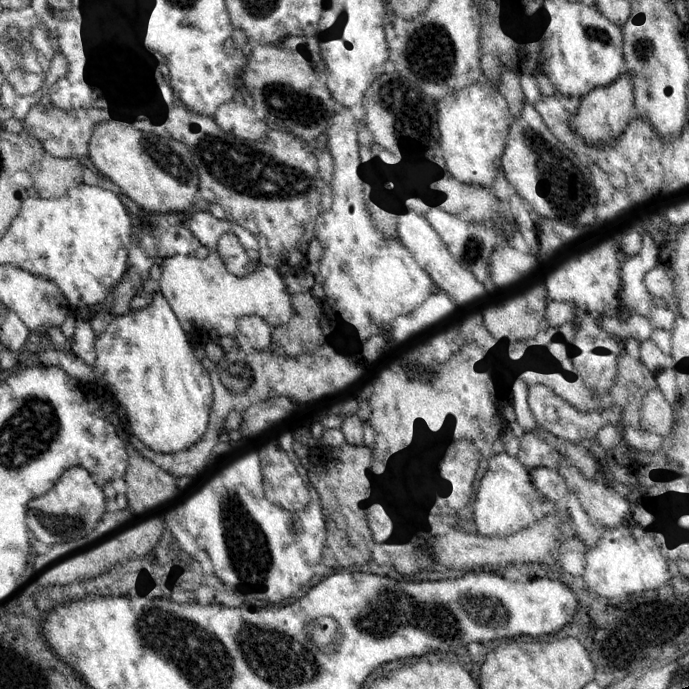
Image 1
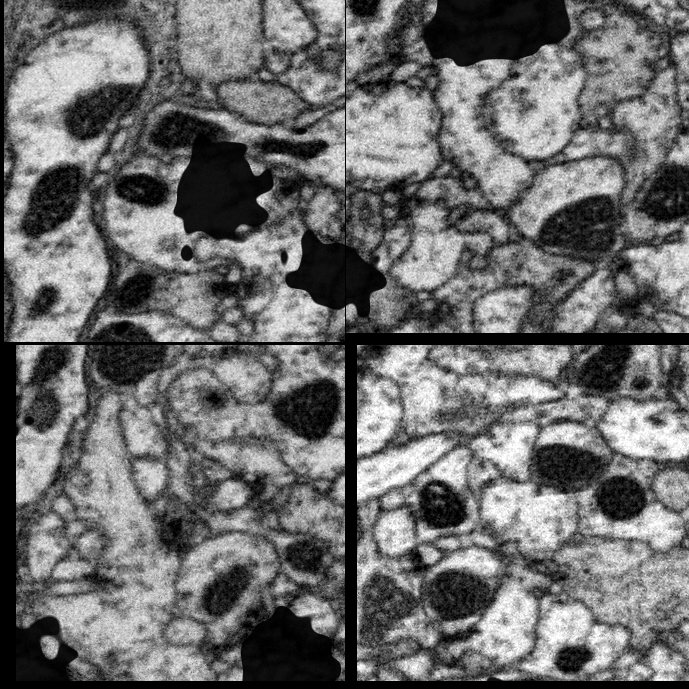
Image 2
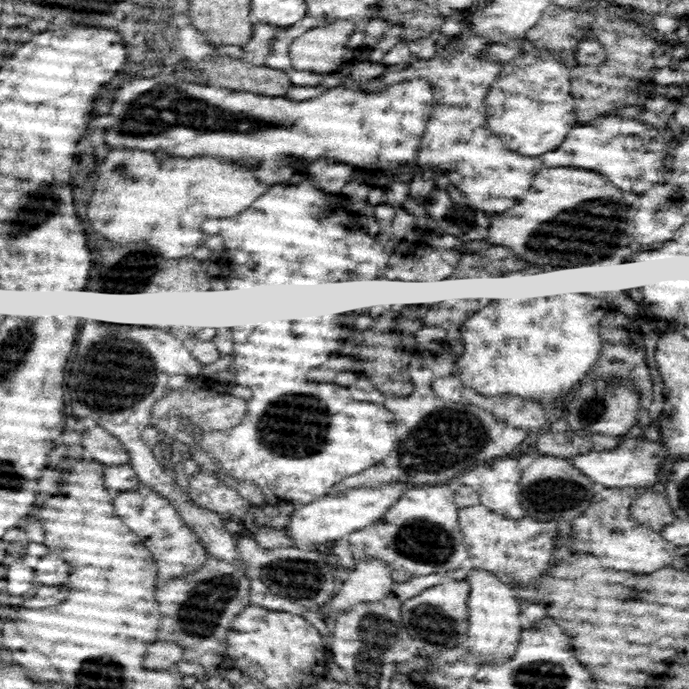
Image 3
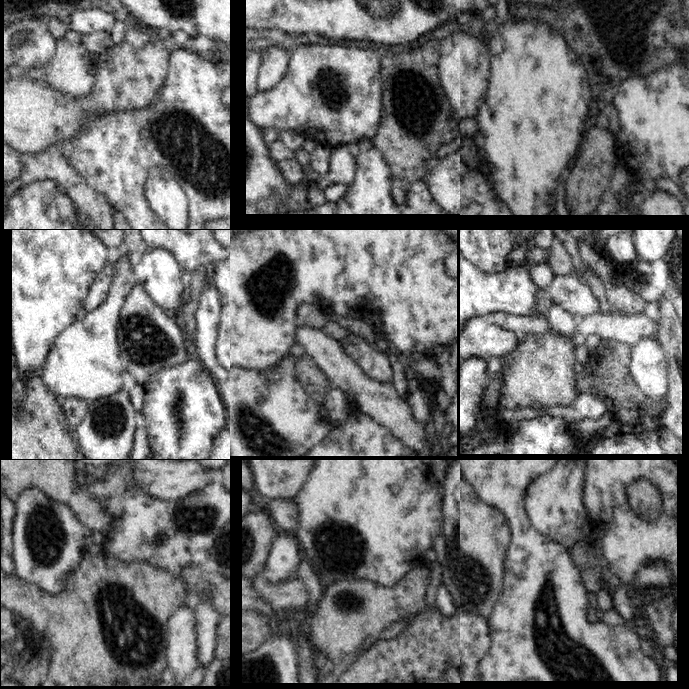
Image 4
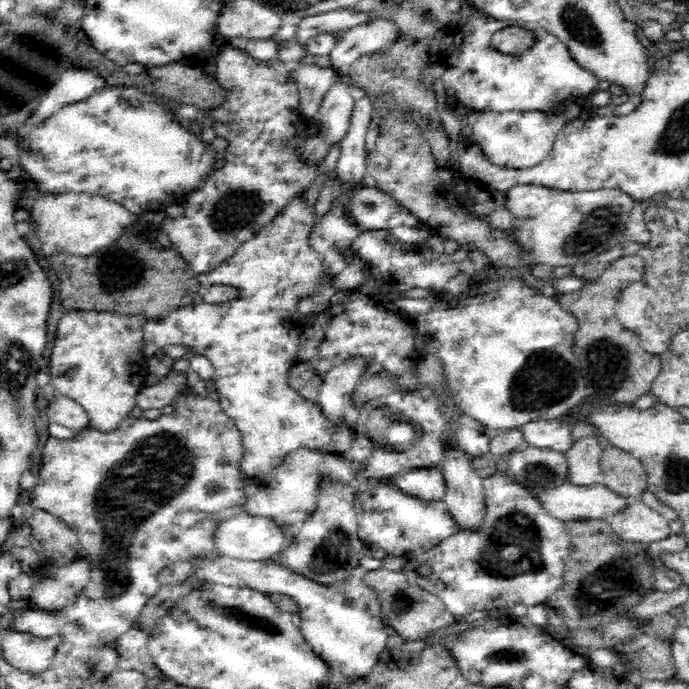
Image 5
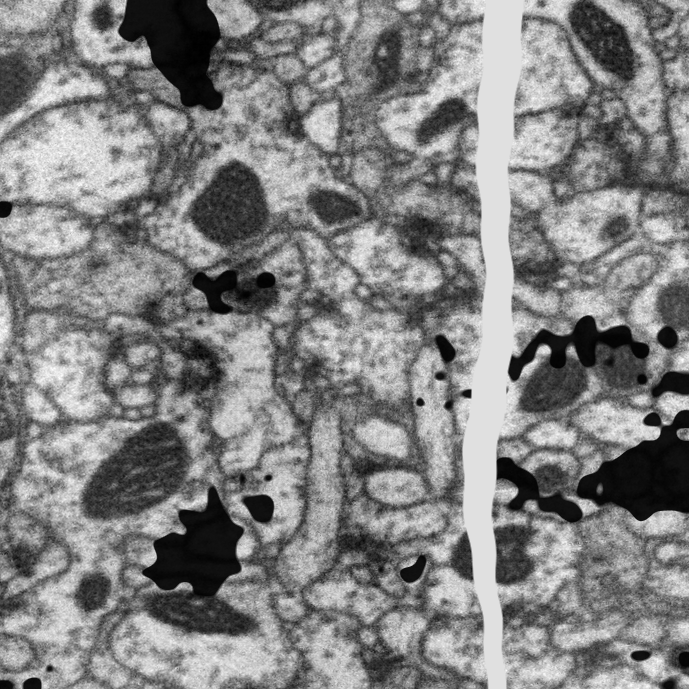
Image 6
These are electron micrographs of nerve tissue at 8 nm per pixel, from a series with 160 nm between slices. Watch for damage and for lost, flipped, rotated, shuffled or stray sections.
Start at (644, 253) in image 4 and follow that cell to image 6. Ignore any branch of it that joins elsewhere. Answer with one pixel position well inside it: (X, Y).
(230, 15)

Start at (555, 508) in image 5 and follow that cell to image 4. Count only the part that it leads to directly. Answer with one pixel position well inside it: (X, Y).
(206, 618)

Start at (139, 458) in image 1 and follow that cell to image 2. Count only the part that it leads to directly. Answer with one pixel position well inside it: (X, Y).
(264, 104)

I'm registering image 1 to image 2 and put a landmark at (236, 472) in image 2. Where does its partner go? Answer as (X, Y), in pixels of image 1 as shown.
(501, 409)

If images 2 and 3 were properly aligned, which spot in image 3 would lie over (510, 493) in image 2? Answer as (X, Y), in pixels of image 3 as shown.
(498, 523)

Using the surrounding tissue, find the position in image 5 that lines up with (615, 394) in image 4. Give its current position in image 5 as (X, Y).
(418, 70)

